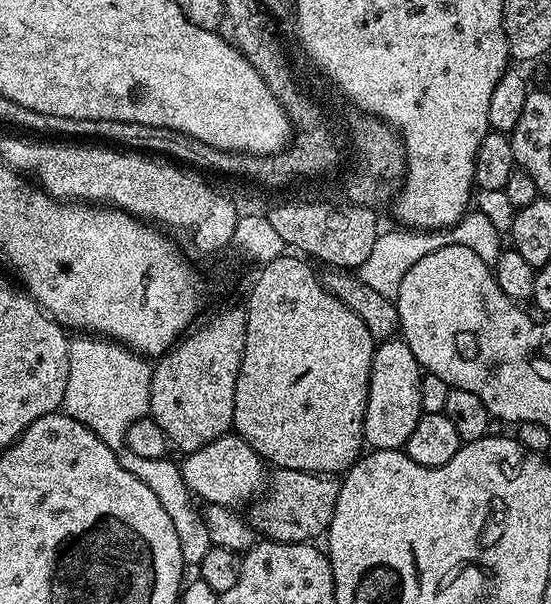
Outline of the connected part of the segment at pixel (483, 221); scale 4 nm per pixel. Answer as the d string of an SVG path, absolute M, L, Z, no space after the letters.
M476 208L470 209L457 223L448 227L447 234L445 230L396 229L389 230L386 234L385 231L378 233L375 244L371 247L371 253L367 255L367 260L363 260L363 264L359 268L359 277L363 284L367 284L373 291L391 299L396 299L399 284L403 284L403 276L407 276L407 272L411 272L411 268L415 268L415 264L419 264L419 260L423 260L423 256L447 245L445 236L448 234L448 241L452 245L471 248L471 252L475 252L475 256L479 256L479 260L483 260L492 267L496 267L503 249L501 234L497 231L496 224L487 215L480 214Z

